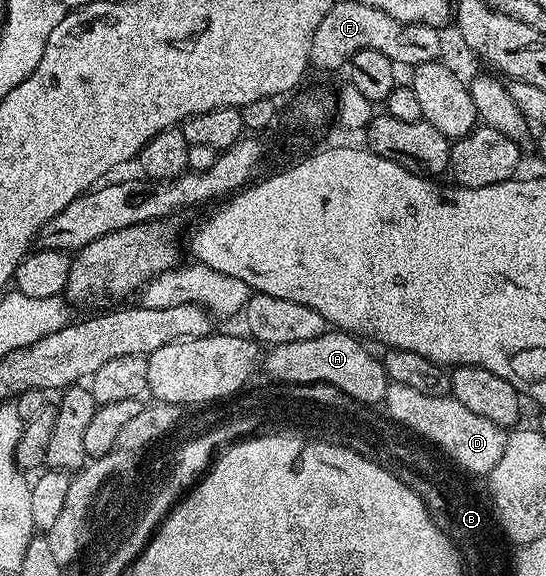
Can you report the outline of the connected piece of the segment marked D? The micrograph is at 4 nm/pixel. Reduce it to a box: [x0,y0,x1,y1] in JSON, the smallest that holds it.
[387,382,508,471]

